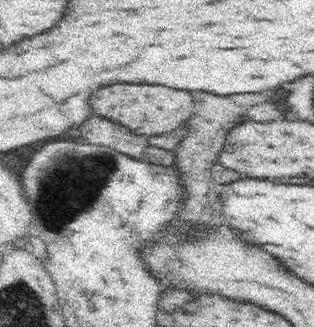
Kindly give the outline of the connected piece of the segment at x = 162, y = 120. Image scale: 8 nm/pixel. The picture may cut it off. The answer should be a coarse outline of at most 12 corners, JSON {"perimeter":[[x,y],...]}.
{"perimeter":[[116,84],[88,98],[96,116],[136,135],[172,132],[192,96]]}

